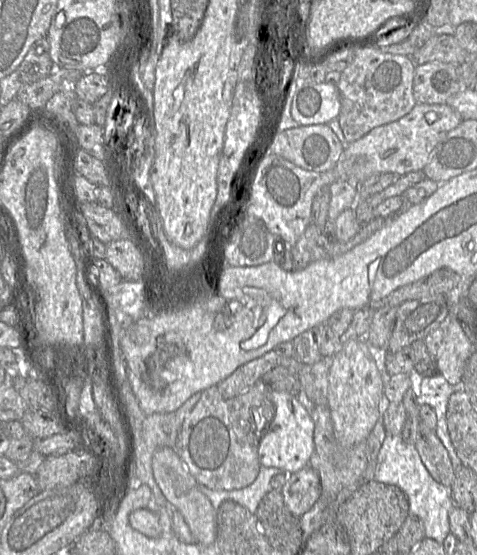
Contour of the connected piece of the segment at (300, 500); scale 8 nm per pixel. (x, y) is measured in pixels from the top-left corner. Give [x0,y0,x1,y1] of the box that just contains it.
[281,465,322,517]

